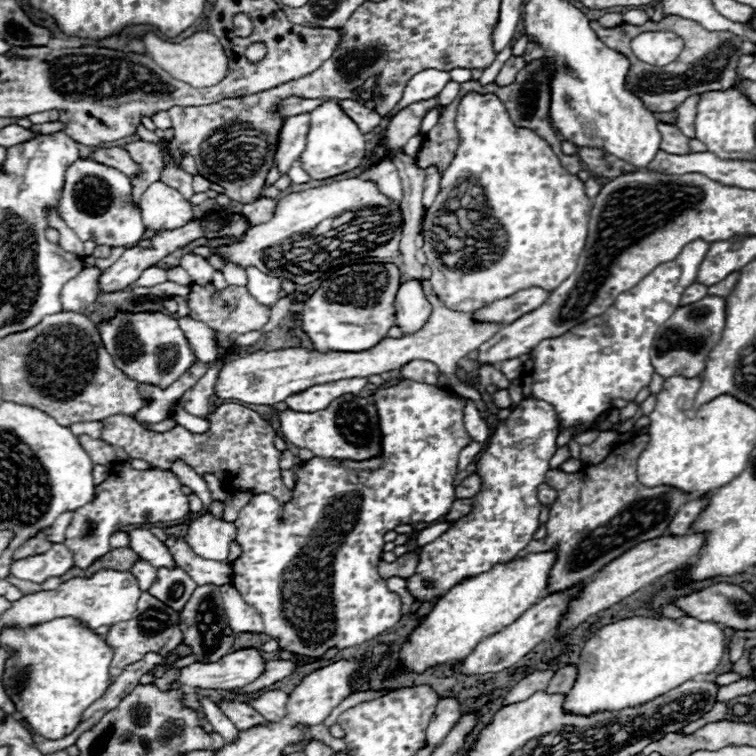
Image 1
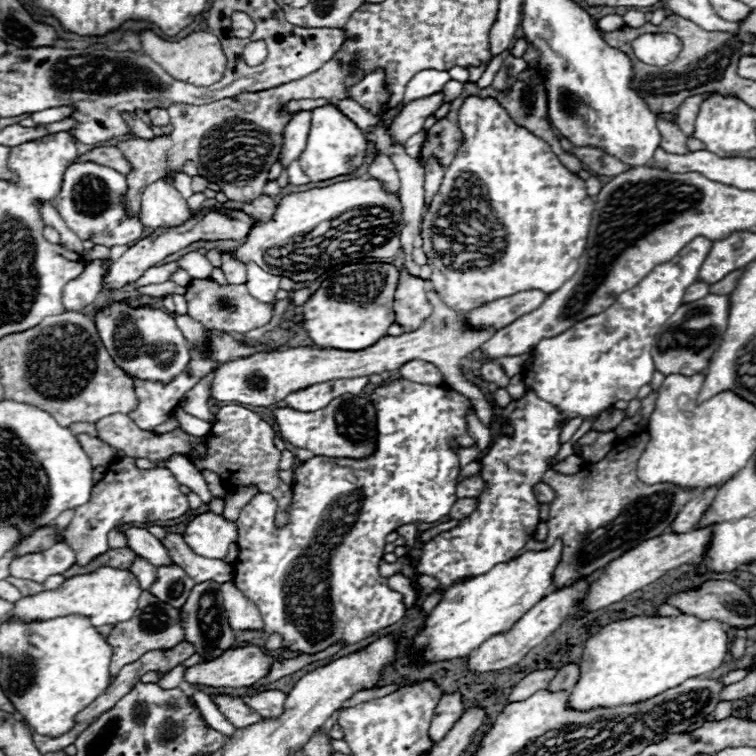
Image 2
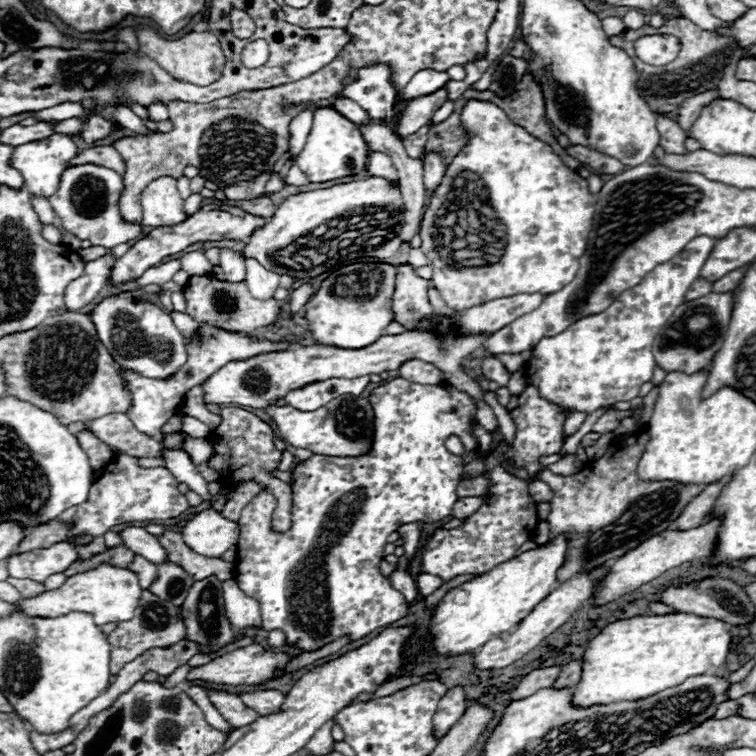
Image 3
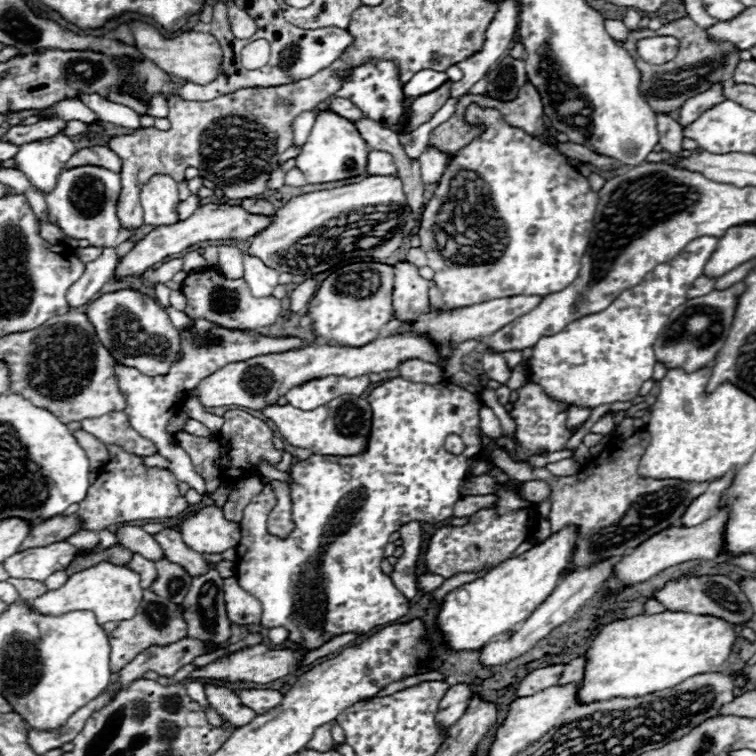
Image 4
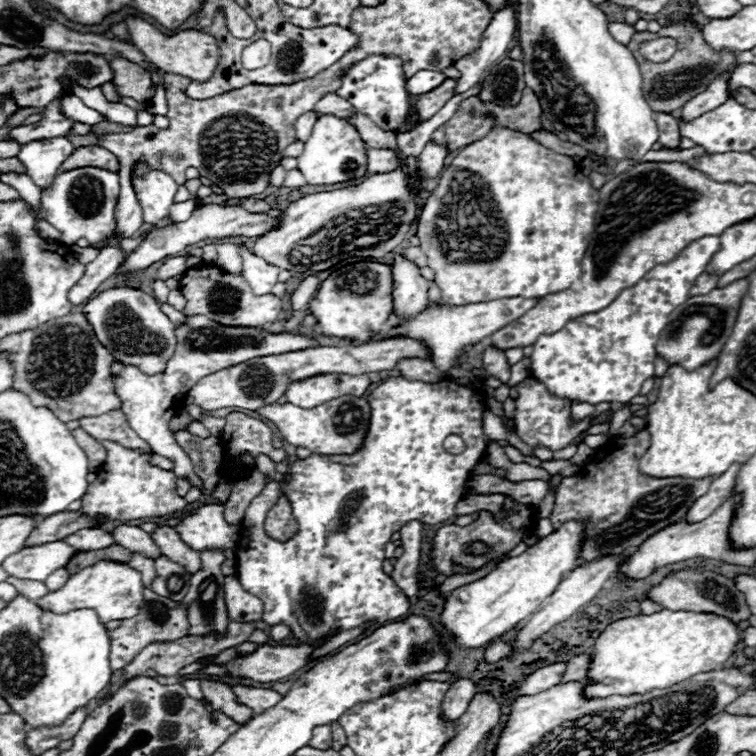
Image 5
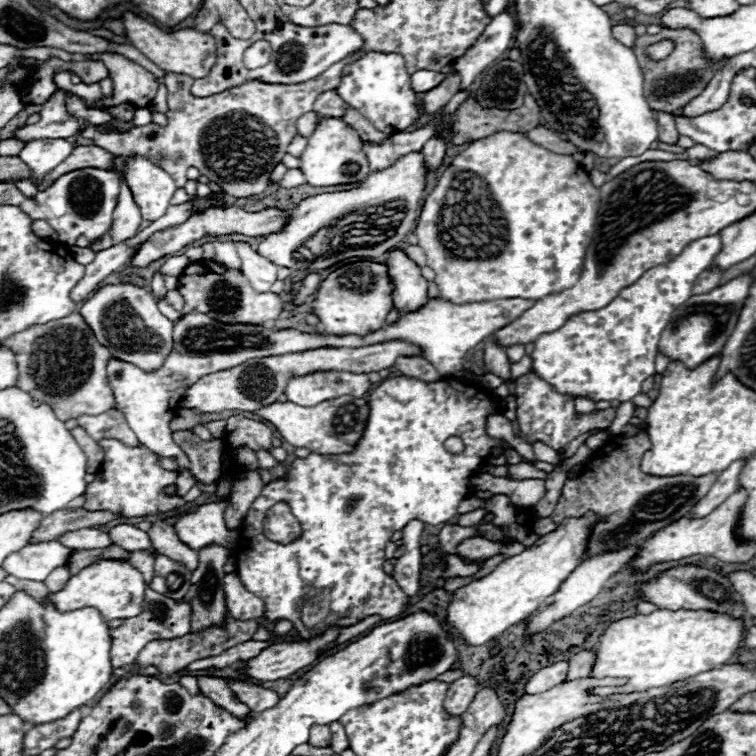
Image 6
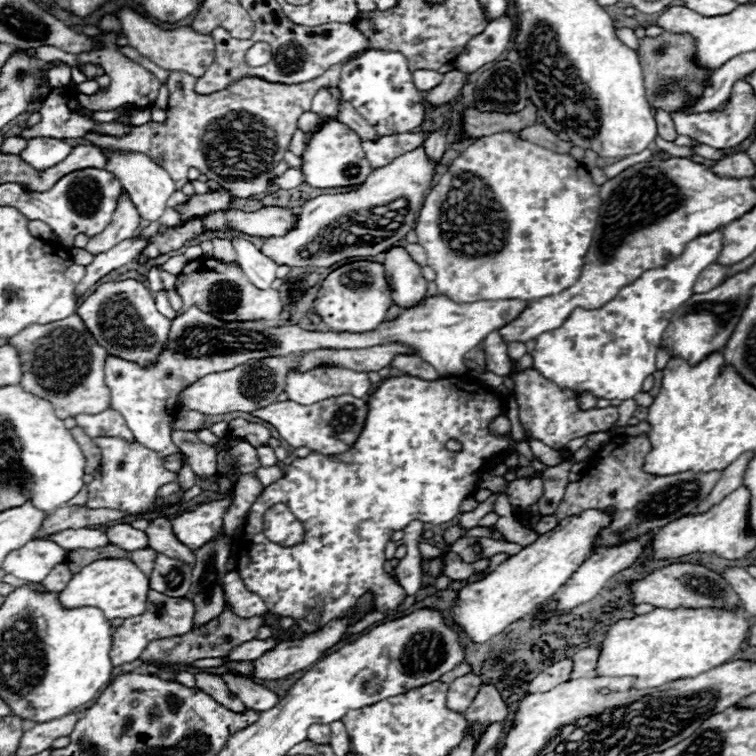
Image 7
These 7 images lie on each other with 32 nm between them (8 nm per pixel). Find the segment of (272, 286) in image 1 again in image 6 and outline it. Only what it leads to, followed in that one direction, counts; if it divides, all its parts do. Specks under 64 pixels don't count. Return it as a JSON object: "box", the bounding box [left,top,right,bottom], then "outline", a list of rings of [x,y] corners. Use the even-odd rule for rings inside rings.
{"box":[236,242,278,292],"outline":[[[236,242],[236,250],[242,262],[242,274],[248,278],[256,292],[268,292],[270,286],[276,282],[278,266],[272,266],[266,258],[260,258],[256,250],[252,250],[246,242]]]}

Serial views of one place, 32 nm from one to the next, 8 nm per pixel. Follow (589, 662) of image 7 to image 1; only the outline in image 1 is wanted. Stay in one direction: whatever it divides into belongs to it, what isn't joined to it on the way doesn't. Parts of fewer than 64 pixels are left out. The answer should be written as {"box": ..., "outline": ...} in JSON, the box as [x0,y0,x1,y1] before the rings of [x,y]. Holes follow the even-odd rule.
{"box":[546,666,576,694],"outline":[[[574,666],[560,668],[560,670],[552,676],[546,692],[548,692],[548,694],[568,694],[570,688],[572,688],[572,684],[574,684],[574,678],[576,678],[576,668],[574,668]]]}

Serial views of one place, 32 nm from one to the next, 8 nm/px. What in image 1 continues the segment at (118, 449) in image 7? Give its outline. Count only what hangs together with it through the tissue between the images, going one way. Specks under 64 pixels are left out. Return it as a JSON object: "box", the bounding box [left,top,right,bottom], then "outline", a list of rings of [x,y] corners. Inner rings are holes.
{"box":[64,462,188,568],"outline":[[[118,462],[112,466],[108,478],[96,486],[96,498],[92,504],[74,510],[72,522],[66,530],[64,544],[74,554],[76,568],[88,568],[96,558],[110,552],[110,536],[128,524],[154,524],[174,522],[184,518],[188,508],[188,496],[180,492],[182,484],[172,472],[166,470],[134,470],[130,464]]]}

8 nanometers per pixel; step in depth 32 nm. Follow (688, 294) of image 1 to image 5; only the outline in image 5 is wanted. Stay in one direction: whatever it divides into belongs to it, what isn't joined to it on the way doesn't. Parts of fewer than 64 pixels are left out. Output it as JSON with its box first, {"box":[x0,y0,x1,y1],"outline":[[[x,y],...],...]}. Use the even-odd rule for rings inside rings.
{"box":[690,272,718,298],"outline":[[[706,272],[700,274],[700,278],[694,282],[694,286],[692,286],[692,290],[690,290],[690,298],[692,298],[692,296],[708,294],[712,288],[716,288],[716,282],[718,282],[718,278],[712,278],[712,274],[710,274],[710,276],[708,276]]]}

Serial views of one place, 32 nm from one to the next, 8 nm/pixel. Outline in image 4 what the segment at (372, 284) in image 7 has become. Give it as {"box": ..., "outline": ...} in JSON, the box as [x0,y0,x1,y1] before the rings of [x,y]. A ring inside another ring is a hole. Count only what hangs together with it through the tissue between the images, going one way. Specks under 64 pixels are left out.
{"box":[306,262,394,348],"outline":[[[358,262],[336,270],[320,284],[318,292],[306,306],[308,316],[312,318],[316,338],[354,348],[374,342],[380,336],[380,330],[394,316],[392,292],[394,292],[394,266],[390,264]]]}

